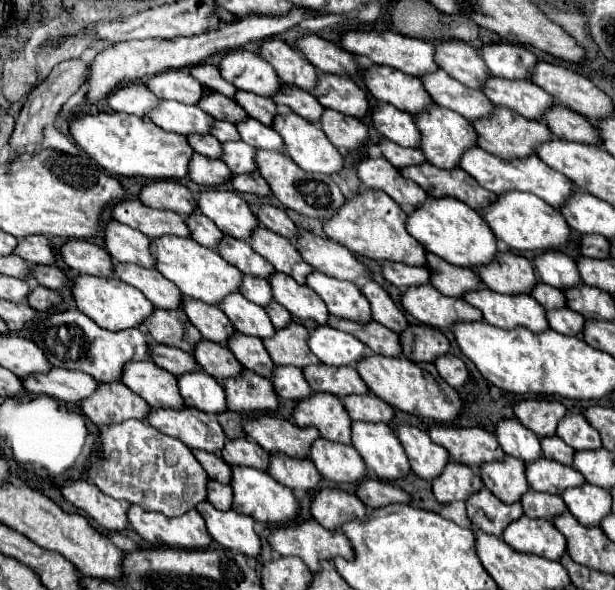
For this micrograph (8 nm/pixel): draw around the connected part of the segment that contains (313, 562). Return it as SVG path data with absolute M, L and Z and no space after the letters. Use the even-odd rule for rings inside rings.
M306 521L306 523L294 523L294 525L284 525L284 527L276 527L272 529L270 537L270 547L274 551L278 551L284 557L300 557L310 569L312 573L320 573L320 561L322 559L336 559L336 557L344 557L344 559L352 559L354 557L354 549L350 547L348 537L342 535L342 531L330 531L326 527L322 527L318 521Z

